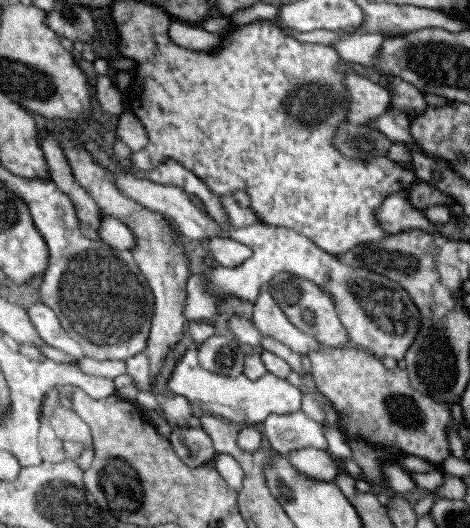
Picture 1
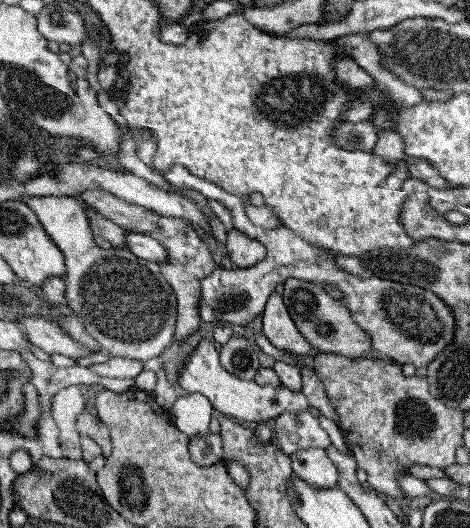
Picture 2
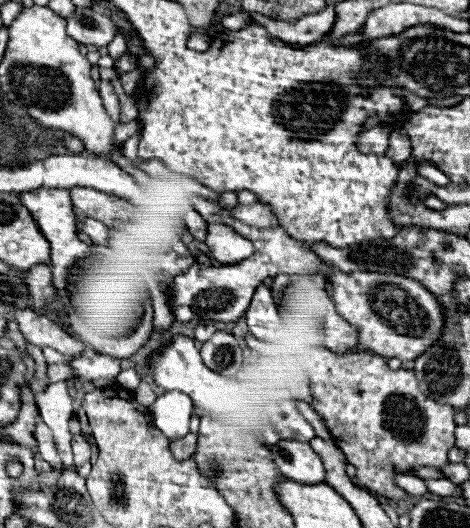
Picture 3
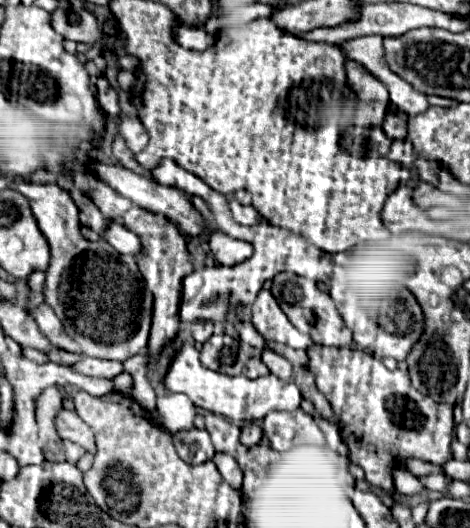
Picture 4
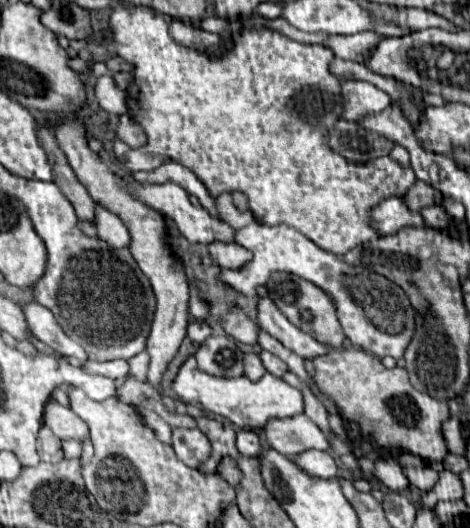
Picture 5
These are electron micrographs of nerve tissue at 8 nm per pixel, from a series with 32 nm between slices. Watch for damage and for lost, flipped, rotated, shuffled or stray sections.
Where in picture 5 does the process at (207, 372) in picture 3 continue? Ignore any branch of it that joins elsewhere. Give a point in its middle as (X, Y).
(249, 404)

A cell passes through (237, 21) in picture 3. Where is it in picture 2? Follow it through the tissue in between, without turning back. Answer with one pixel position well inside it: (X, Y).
(217, 9)

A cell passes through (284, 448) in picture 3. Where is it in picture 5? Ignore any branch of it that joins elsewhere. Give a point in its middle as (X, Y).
(322, 466)

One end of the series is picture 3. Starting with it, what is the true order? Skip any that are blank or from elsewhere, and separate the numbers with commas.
3, 2, 4, 1, 5

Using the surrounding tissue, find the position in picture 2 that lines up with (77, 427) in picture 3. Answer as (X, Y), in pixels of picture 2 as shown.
(88, 426)

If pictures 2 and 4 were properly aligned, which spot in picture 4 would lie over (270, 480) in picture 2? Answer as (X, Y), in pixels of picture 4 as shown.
(260, 477)

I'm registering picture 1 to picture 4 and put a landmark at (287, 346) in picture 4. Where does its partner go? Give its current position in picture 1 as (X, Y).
(287, 346)

